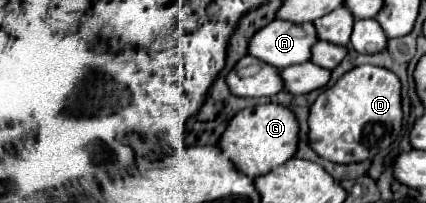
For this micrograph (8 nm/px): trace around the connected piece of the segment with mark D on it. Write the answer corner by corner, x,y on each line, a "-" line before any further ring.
357,66
347,72
333,88
325,90
311,106
309,116
311,148
339,164
373,160
377,154
387,152
403,132
403,106
401,106
401,80
395,72
379,66

